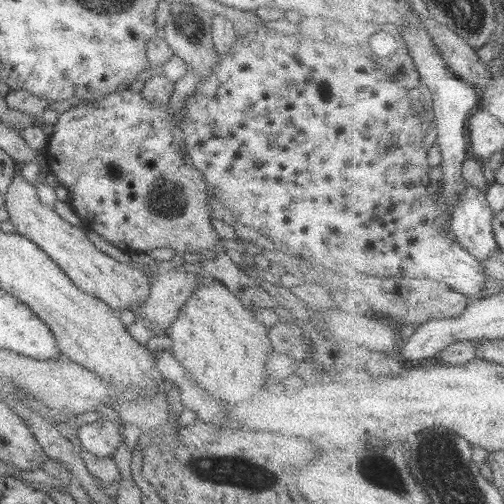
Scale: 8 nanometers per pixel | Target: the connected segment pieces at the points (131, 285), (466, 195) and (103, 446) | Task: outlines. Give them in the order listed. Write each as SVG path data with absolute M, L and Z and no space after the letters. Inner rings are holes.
M19 171L14 172L13 178L10 180L5 193L4 205L8 213L8 220L15 227L16 232L31 240L42 252L45 252L45 255L49 256L49 259L53 260L69 279L72 280L72 283L83 292L95 296L95 298L98 298L115 311L129 309L131 306L135 306L135 304L139 307L139 304L143 304L143 300L147 300L151 279L147 278L145 273L142 273L134 264L123 264L117 260L113 260L113 258L109 258L103 252L99 252L93 243L87 239L85 228L69 225L69 223L61 219L53 211L51 206L44 205L41 196L36 192L35 186L25 180Z
M468 184L459 196L459 204L452 208L449 228L453 236L461 243L470 254L473 254L481 263L495 256L498 242L493 230L494 213L487 198L487 192Z
M105 418L85 424L79 424L78 442L85 450L98 458L109 457L122 444L119 422Z

